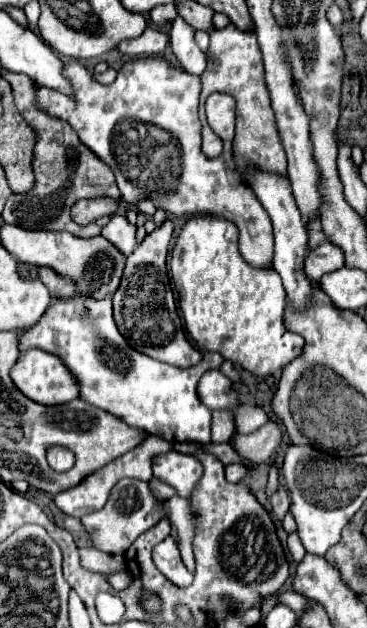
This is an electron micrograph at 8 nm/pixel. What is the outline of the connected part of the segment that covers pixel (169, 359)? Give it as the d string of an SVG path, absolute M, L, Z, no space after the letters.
M165 220L159 228L145 236L145 240L133 250L133 254L125 262L123 278L113 294L113 316L119 332L141 354L147 354L159 362L189 368L201 360L201 352L195 350L185 332L183 322L177 314L177 304L173 298L173 290L167 276L167 248L173 234L173 226Z

